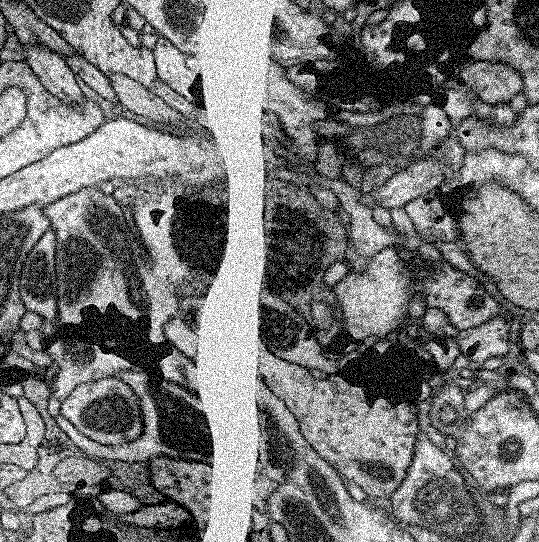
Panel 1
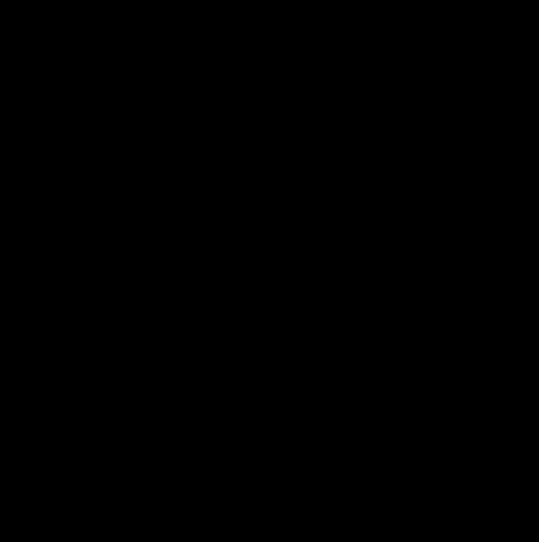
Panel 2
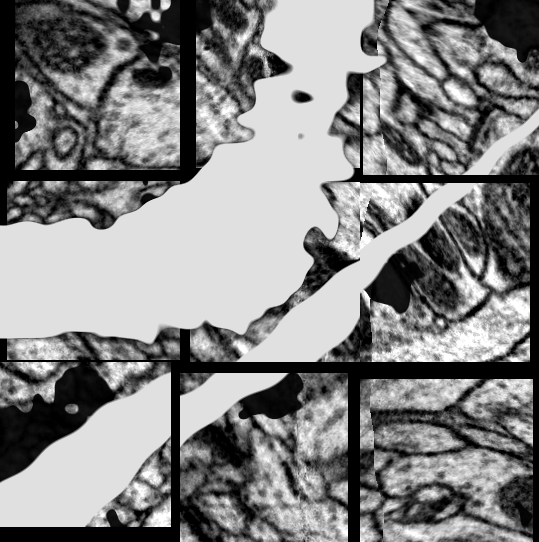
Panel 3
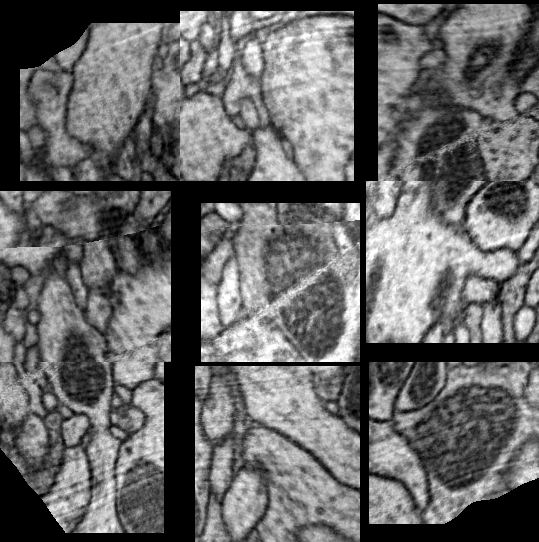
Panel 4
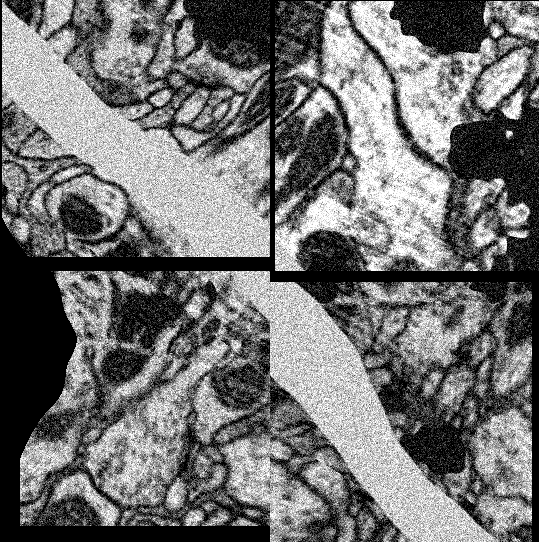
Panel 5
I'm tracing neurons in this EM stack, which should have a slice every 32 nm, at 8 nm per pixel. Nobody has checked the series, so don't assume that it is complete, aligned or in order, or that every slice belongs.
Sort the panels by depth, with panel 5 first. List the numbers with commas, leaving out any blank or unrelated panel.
5, 4, 3, 1

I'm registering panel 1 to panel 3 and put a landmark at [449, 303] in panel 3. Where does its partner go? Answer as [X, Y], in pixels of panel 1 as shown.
[92, 205]

